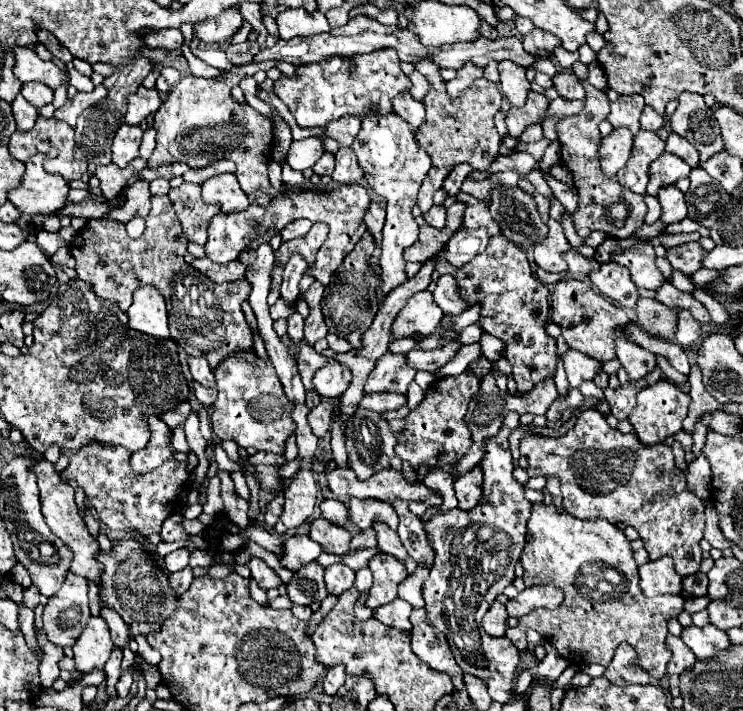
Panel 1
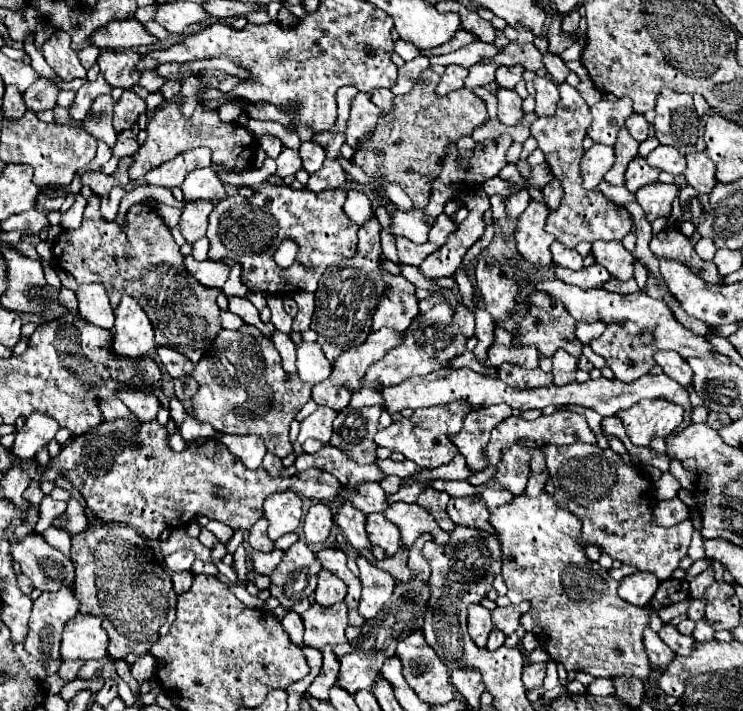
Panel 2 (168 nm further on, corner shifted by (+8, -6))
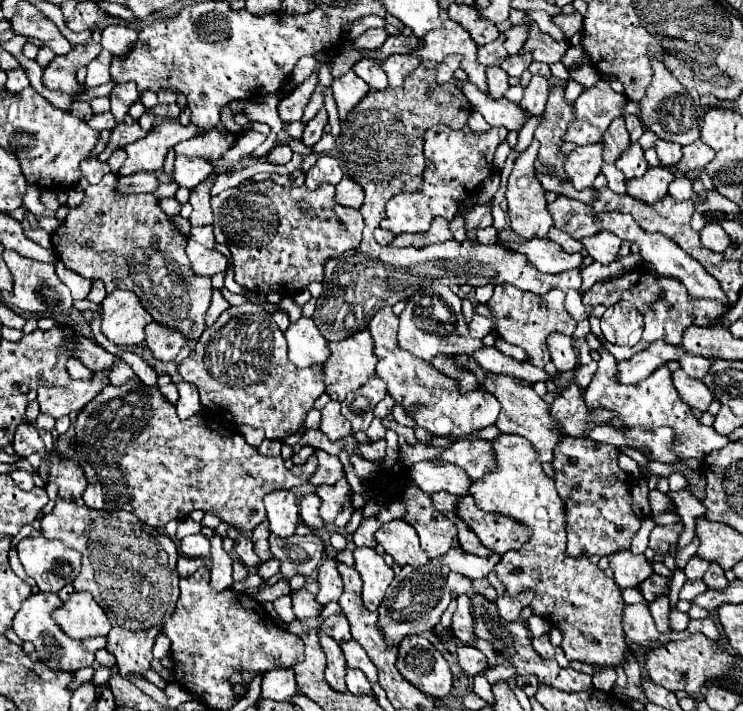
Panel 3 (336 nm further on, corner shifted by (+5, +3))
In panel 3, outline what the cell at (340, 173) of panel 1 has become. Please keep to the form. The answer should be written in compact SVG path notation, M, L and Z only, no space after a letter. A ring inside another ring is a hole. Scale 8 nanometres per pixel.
M321 155L319 161L307 171L305 185L309 189L317 189L321 183L333 183L337 185L343 179L341 163L333 155Z

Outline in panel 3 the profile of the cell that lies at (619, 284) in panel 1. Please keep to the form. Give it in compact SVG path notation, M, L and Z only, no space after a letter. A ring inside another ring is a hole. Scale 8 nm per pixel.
M531 239L525 243L505 243L509 249L515 249L545 273L563 273L571 269L581 269L581 255L569 255L551 239Z

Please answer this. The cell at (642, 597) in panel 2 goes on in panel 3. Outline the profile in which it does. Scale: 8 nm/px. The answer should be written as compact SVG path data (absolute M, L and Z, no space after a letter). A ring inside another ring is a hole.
M623 551L623 553L611 555L609 561L615 573L613 577L621 589L639 587L647 577L653 575L653 569L647 563L645 555L633 555L631 551Z

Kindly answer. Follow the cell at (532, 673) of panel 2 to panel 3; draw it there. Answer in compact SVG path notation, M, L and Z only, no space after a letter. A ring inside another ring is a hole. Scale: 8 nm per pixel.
M547 635L539 637L539 639L533 639L533 649L539 653L539 657L543 659L553 659L555 657L555 647L549 643Z

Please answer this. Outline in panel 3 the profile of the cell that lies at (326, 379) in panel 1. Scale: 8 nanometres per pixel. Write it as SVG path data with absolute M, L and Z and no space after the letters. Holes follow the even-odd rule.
M301 317L297 323L291 323L285 331L289 343L289 361L297 367L323 365L331 355L327 339L319 333L313 319Z

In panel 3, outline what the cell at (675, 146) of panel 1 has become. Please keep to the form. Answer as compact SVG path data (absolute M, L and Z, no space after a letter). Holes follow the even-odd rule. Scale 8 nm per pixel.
M657 139L655 151L657 151L657 157L659 157L661 165L665 165L665 167L673 167L673 165L679 163L679 159L683 157L681 145L679 145L679 143L673 143L673 141Z

